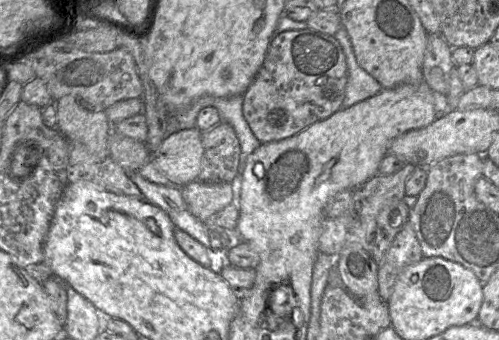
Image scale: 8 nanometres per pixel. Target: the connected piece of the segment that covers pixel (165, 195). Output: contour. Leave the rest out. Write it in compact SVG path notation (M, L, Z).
M139 173L130 174L146 201L163 209L175 227L186 232L206 248L211 249L209 231L203 222L188 209L180 187L164 186L151 182Z

